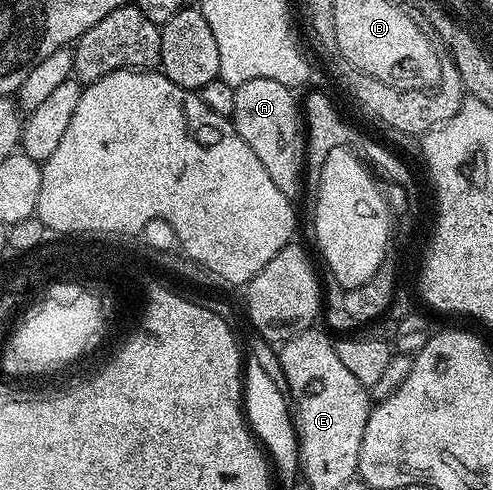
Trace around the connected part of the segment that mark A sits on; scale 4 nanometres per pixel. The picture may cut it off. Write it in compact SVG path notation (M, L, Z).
M256 79L247 81L235 89L235 109L231 116L233 127L251 145L251 153L263 161L267 177L279 185L291 201L303 190L306 175L306 129L303 126L303 111L294 92L279 81Z

